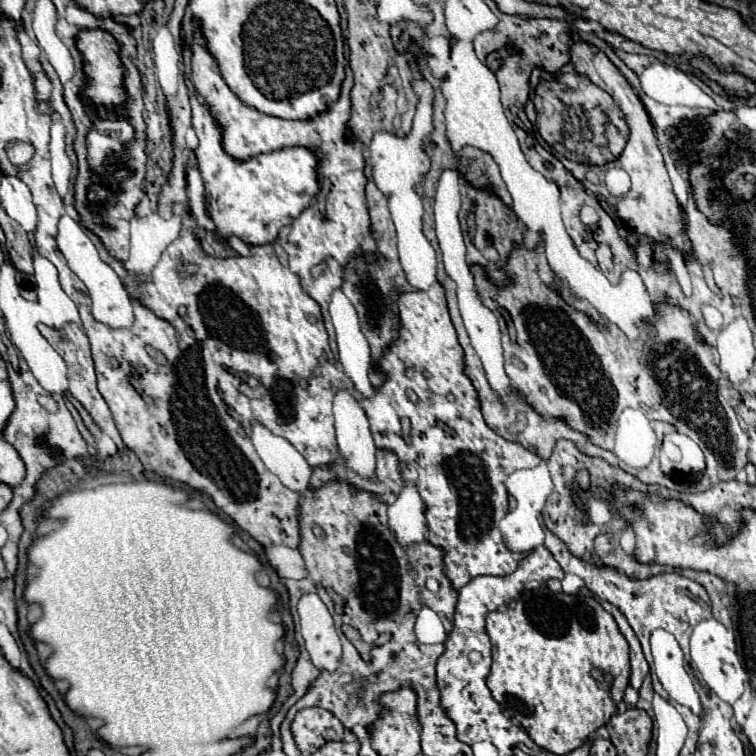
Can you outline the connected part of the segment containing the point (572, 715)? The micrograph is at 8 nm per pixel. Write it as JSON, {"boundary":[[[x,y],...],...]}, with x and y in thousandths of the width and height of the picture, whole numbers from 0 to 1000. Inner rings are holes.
{"boundary":[[[717,774],[690,784],[683,803],[646,811],[643,835],[651,845],[653,872],[646,911],[664,938],[698,967],[706,983],[730,996],[746,999],[765,991],[791,962],[807,954],[817,930],[825,925],[833,896],[831,851],[812,816],[786,790],[728,784]]]}

